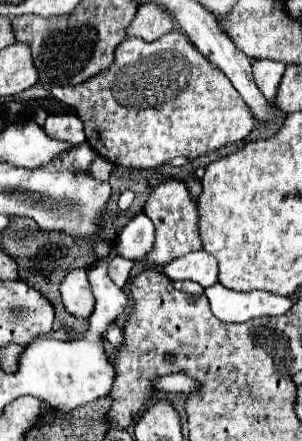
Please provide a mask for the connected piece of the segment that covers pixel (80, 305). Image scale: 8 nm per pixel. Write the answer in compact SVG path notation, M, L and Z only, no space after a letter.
M80 270L68 272L68 276L60 284L60 294L62 294L62 302L64 302L66 310L72 316L88 320L90 314L94 312L96 300L94 300L94 294L90 290L86 272L80 272Z

